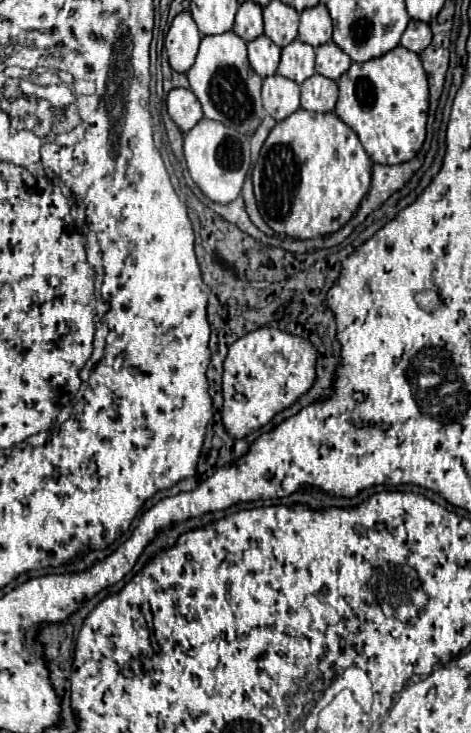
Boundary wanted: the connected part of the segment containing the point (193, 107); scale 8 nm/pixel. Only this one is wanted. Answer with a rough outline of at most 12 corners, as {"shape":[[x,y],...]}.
{"shape":[[172,88],[166,98],[170,118],[188,132],[204,118],[188,88]]}

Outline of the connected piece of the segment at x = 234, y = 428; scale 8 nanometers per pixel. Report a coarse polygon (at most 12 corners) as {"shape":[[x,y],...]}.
{"shape":[[278,328],[230,346],[222,420],[244,438],[316,380],[316,350]]}

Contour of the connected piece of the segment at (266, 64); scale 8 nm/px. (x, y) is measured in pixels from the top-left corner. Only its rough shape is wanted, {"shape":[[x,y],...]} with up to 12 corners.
{"shape":[[262,34],[248,42],[248,60],[258,76],[274,76],[280,48]]}

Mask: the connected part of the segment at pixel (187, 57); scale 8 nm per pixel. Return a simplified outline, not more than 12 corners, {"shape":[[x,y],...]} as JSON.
{"shape":[[180,12],[164,40],[170,66],[188,72],[200,46],[190,12]]}

